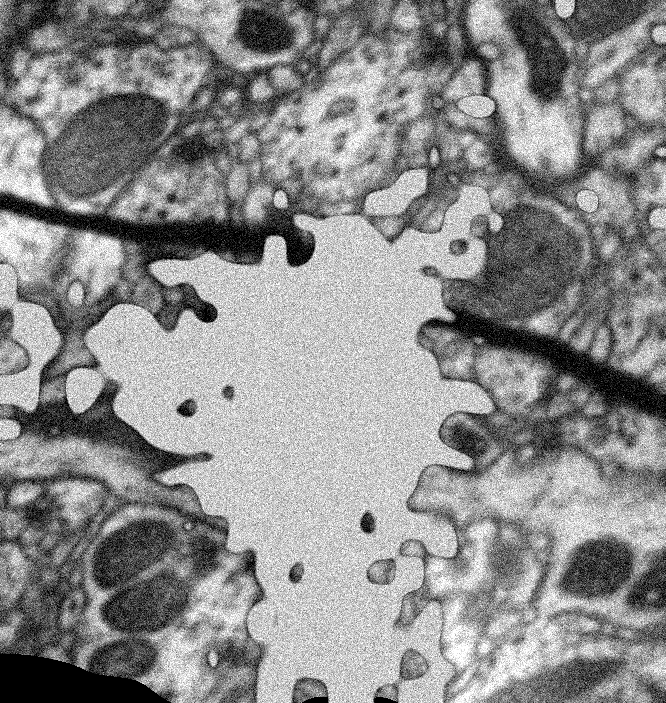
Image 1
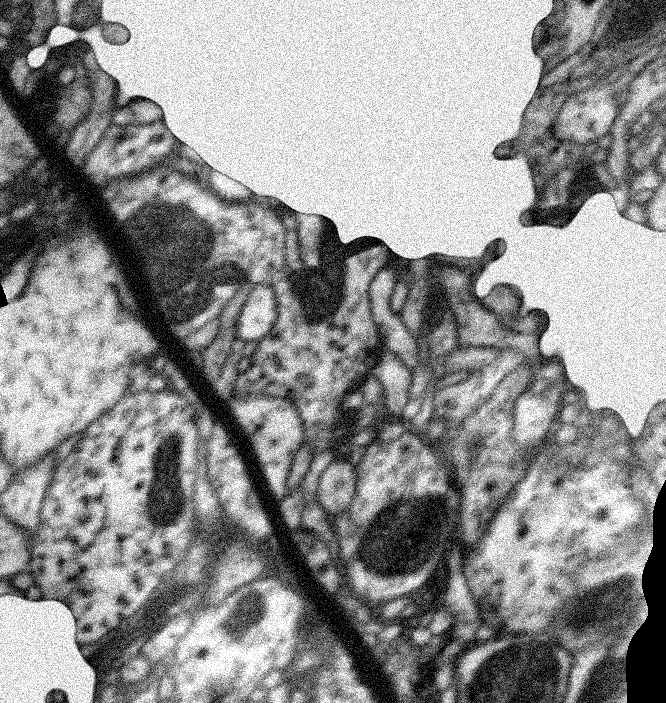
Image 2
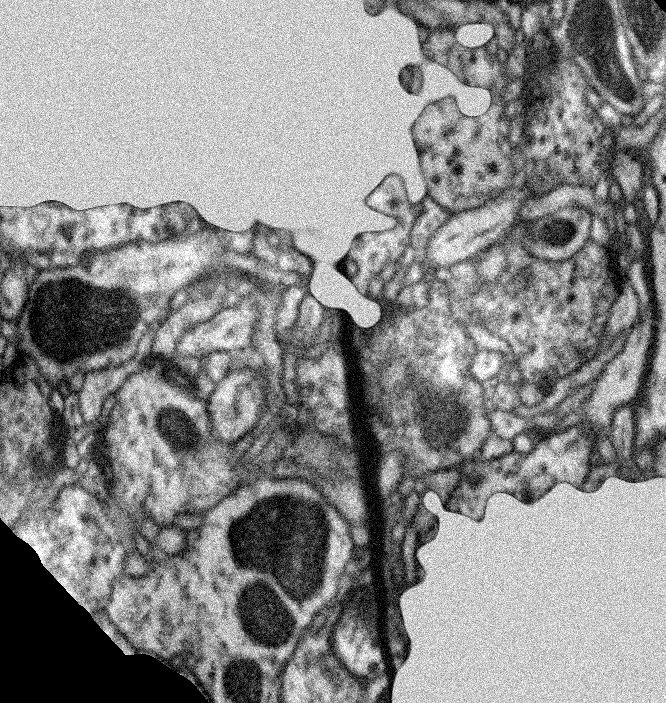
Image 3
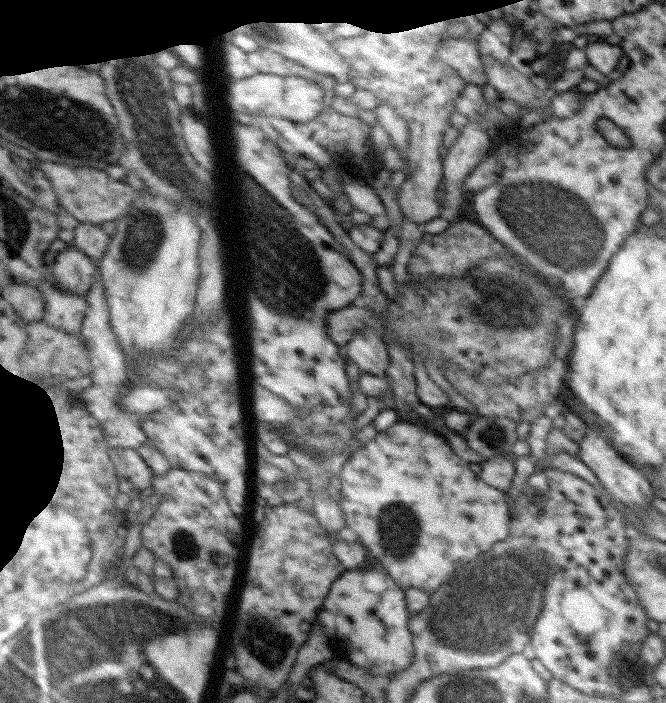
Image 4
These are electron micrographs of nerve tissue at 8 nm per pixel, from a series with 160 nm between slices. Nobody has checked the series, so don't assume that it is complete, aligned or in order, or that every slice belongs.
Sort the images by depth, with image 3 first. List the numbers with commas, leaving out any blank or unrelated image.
3, 1, 4, 2

